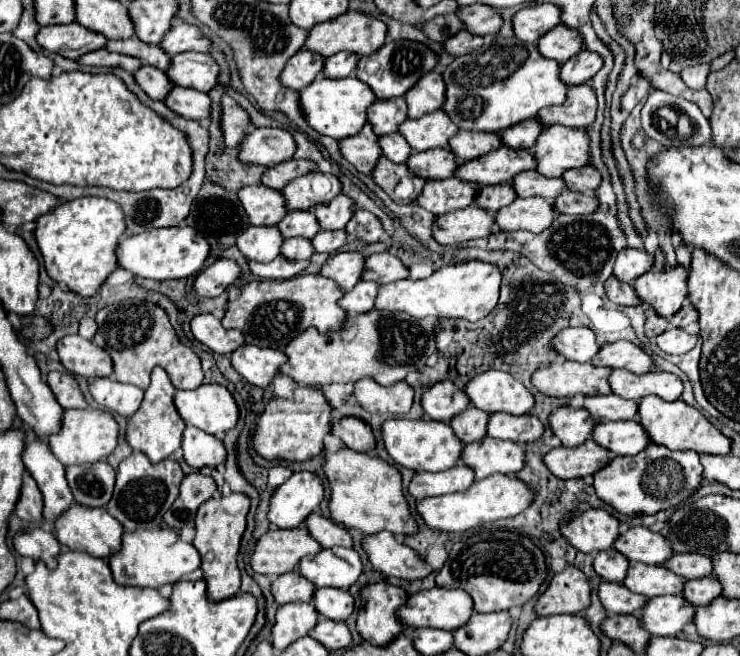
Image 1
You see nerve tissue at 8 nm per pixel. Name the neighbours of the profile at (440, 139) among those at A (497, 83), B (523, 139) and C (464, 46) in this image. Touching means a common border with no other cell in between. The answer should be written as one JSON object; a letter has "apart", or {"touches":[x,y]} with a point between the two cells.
{"A":{"touches":[450,118]},"B":"apart","C":"apart"}

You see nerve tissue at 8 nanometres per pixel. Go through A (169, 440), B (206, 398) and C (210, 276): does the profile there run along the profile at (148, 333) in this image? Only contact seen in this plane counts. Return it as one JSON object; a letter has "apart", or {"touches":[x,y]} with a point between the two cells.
{"A":{"touches":[165,372]},"B":{"touches":[191,388]},"C":"apart"}

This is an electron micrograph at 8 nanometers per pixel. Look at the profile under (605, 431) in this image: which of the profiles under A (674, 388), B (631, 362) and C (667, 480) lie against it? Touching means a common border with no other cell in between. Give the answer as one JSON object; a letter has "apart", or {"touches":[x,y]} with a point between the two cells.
{"A":"apart","B":"apart","C":{"touches":[632,455]}}

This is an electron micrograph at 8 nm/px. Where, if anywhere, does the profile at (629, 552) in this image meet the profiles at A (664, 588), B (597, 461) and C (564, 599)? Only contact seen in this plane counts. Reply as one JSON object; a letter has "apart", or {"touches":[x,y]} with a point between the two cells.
{"A":{"touches":[647,563]},"B":"apart","C":"apart"}

